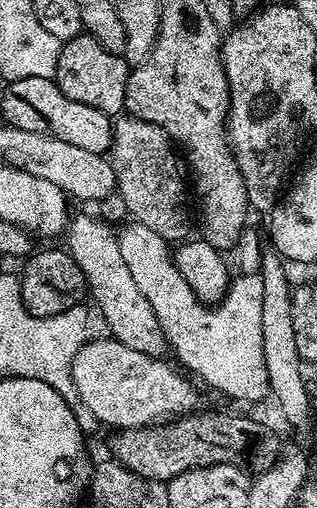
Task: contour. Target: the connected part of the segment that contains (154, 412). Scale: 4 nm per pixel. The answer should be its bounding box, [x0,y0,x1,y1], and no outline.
[72,335,198,430]

